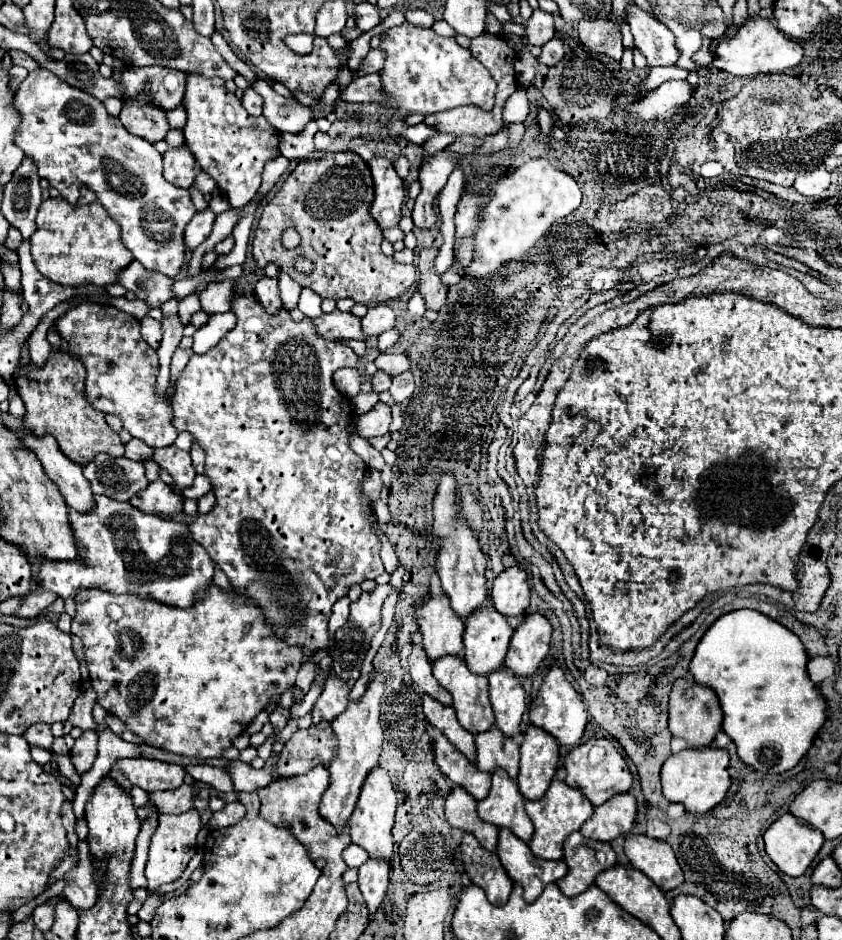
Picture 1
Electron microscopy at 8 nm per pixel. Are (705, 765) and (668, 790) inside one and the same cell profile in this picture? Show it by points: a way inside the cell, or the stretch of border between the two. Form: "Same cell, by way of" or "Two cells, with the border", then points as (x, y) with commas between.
Same cell, by way of (694, 765), (684, 784)

